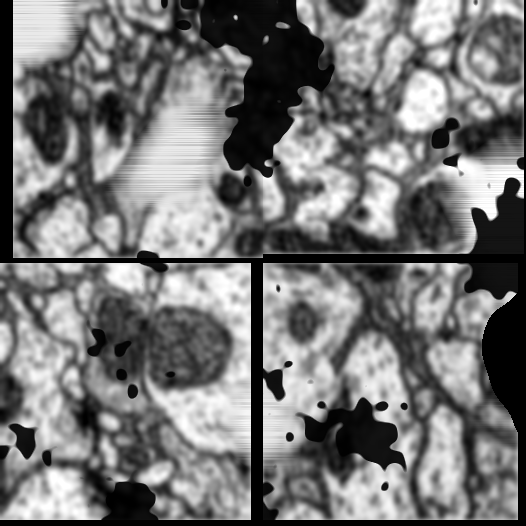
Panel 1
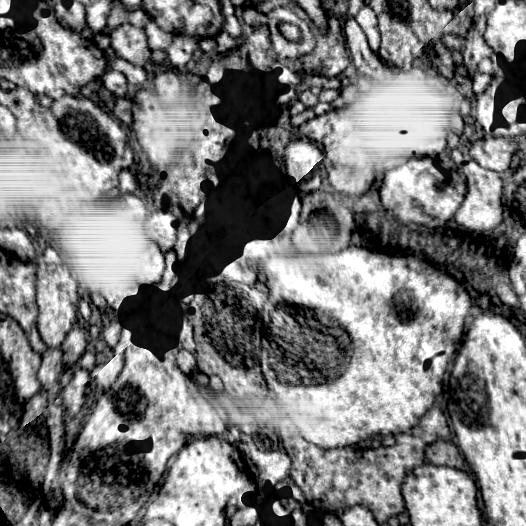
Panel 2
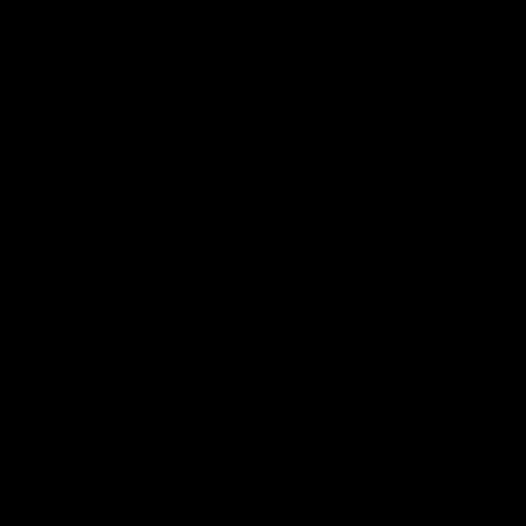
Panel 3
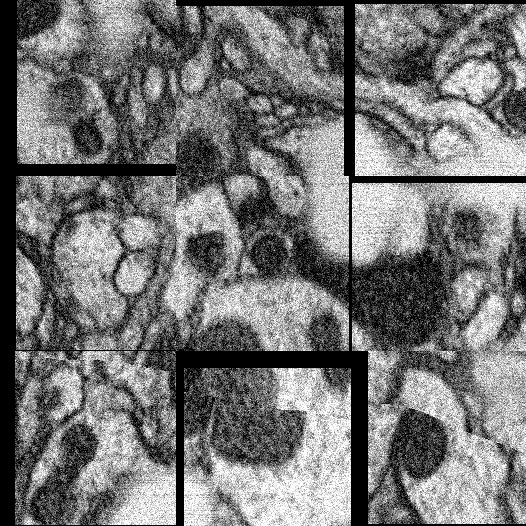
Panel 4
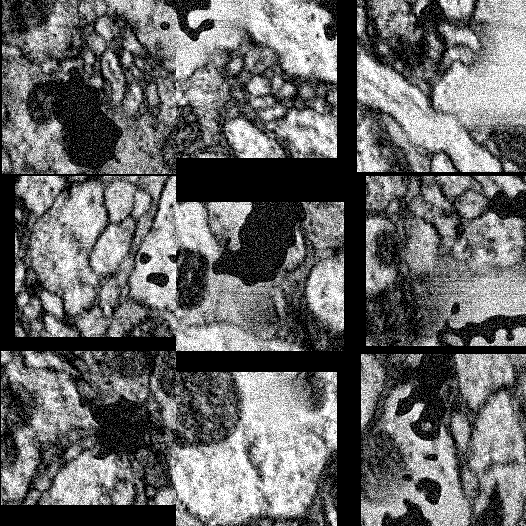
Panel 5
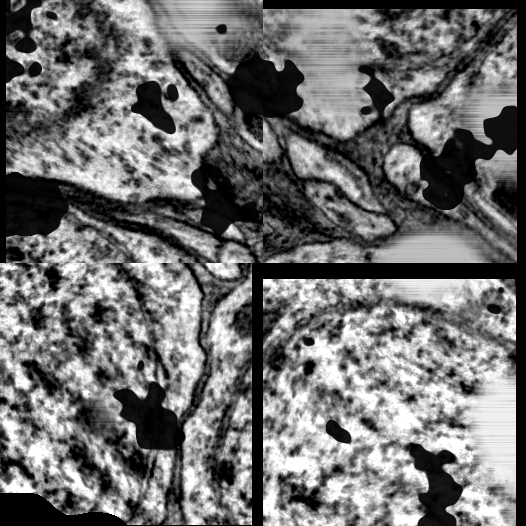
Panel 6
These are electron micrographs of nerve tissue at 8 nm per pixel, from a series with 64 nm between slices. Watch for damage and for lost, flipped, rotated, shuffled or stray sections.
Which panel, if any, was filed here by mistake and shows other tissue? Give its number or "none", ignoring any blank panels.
6

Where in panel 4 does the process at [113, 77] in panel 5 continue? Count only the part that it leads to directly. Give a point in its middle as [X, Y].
[139, 113]

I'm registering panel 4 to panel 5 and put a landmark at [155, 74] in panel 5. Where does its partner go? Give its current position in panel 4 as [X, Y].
[173, 57]

